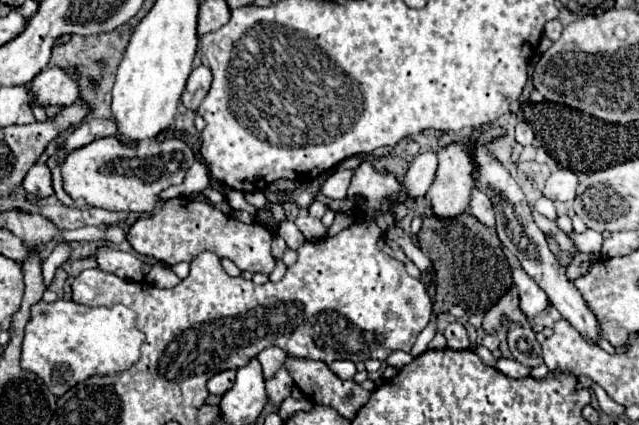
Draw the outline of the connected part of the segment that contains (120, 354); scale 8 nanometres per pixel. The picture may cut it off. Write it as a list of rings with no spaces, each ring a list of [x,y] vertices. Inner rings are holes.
[[[56,300],[52,304],[38,302],[32,306],[32,318],[26,324],[22,366],[36,372],[56,396],[90,376],[118,376],[130,370],[140,358],[144,334],[132,320],[132,312],[124,306],[88,308],[68,300]]]

